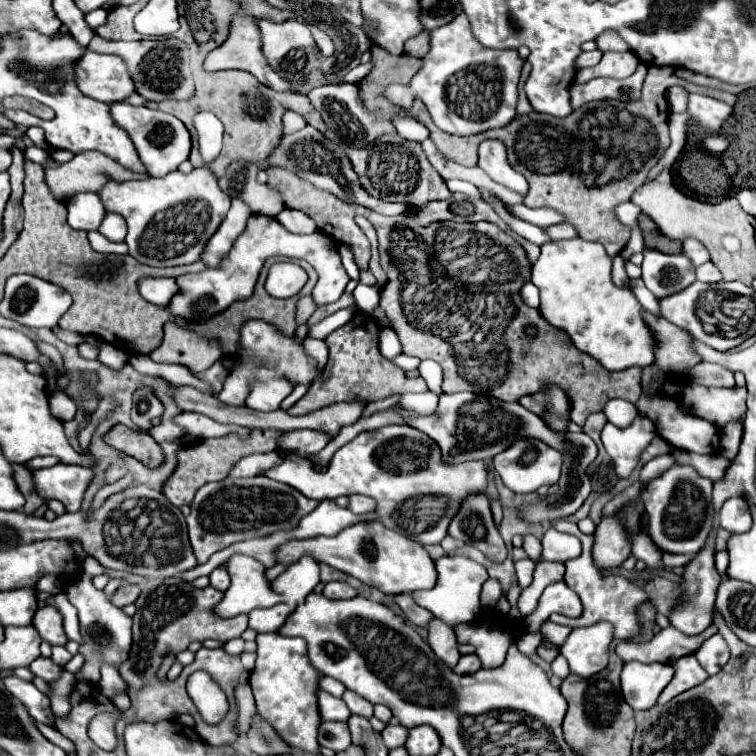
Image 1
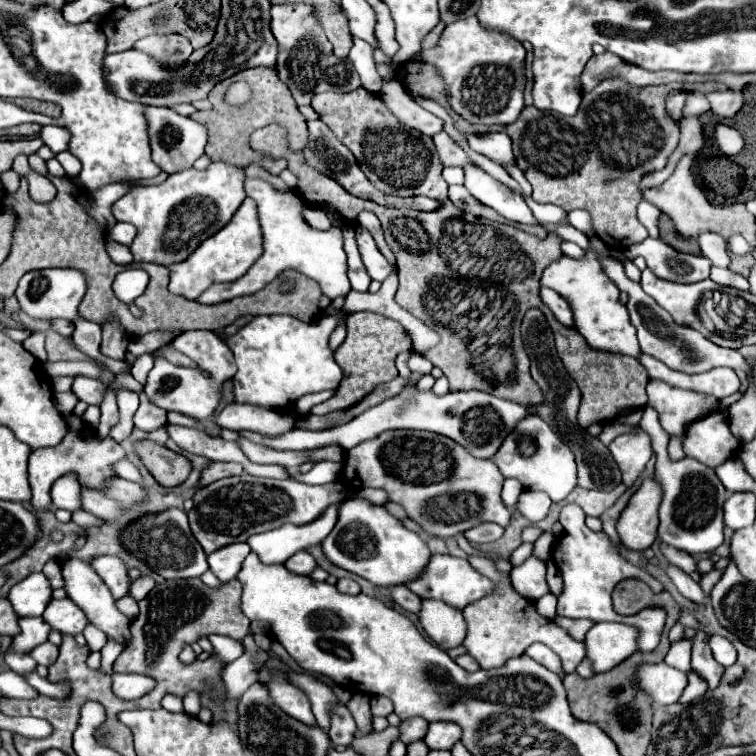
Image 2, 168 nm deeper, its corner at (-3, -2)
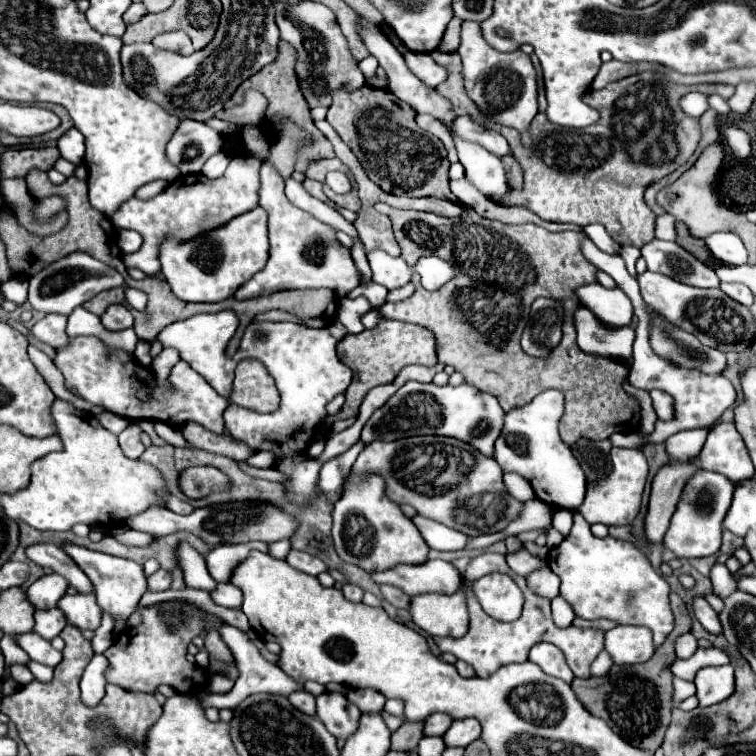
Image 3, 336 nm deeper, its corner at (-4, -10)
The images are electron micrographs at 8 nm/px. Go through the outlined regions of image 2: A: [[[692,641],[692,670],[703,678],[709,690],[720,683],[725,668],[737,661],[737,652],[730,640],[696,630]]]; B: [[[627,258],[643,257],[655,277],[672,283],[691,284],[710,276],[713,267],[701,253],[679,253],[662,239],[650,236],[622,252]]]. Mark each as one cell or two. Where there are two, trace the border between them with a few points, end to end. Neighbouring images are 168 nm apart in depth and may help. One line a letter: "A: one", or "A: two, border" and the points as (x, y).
A: two, border (711, 636), (708, 643), (712, 656), (724, 668)
B: one

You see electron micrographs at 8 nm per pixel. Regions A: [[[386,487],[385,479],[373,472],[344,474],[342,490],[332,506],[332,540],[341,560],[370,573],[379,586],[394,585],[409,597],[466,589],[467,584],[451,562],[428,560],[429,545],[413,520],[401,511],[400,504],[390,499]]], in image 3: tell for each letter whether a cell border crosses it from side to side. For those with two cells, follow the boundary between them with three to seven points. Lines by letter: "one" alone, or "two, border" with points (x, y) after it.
A: two, border (427, 560), (418, 564), (400, 562), (370, 574)

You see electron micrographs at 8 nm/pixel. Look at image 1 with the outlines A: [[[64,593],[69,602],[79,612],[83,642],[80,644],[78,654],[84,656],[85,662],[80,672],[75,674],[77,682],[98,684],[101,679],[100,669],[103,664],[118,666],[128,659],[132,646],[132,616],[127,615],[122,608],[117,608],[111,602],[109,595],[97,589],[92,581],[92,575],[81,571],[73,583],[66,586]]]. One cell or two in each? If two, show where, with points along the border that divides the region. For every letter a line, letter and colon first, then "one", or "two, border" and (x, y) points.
A: one

